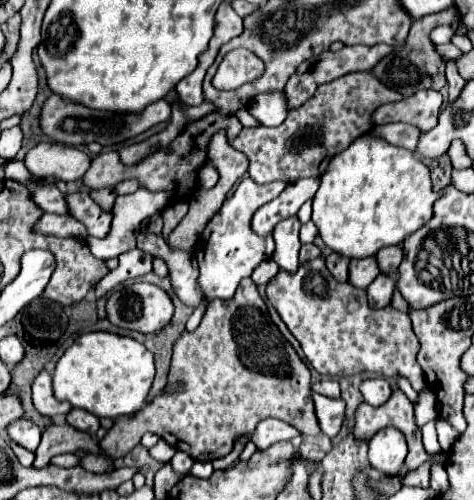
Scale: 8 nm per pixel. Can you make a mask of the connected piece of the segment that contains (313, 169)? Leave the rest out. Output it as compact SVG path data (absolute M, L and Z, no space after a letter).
M351 72L339 80L321 84L315 94L297 108L297 118L289 116L277 128L243 128L229 144L249 158L249 176L257 184L277 180L291 184L299 178L319 178L335 154L375 128L371 116L379 106L401 98L399 92L381 84L371 72Z

